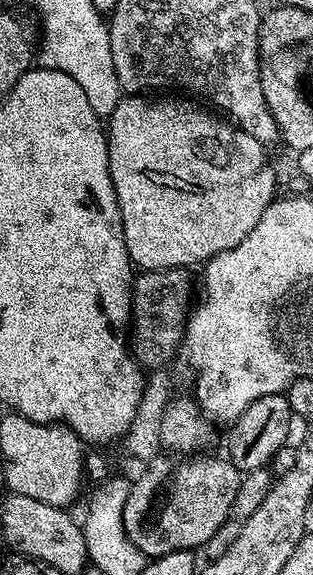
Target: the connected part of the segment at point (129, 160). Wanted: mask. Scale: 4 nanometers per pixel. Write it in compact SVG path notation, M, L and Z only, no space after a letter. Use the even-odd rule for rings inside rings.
M127 94L117 102L113 114L106 121L107 153L109 154L109 174L113 178L113 190L117 194L117 206L121 210L121 222L123 223L123 241L127 247L127 253L132 265L136 269L156 272L162 268L186 268L191 264L202 265L212 260L217 254L225 250L233 250L245 238L249 238L249 230L261 222L261 214L276 199L275 192L275 168L267 161L268 149L253 134L245 134L234 123L220 118L214 111L206 112L187 100L150 100L147 94Z

